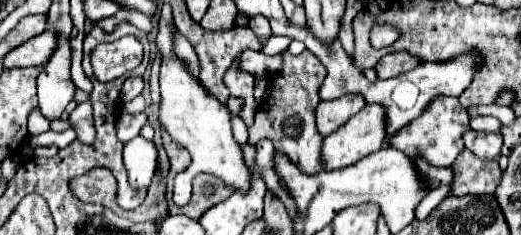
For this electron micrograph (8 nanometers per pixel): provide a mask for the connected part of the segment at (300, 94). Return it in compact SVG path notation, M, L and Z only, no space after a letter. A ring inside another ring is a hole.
M283 51L281 55L283 65L277 75L271 77L271 93L259 103L255 123L249 127L249 144L255 145L259 139L271 139L275 149L287 153L287 157L291 157L291 161L295 161L303 171L323 171L319 169L319 145L323 143L323 137L319 137L319 131L315 129L315 109L321 103L319 89L327 71L309 51L303 51L301 55Z

